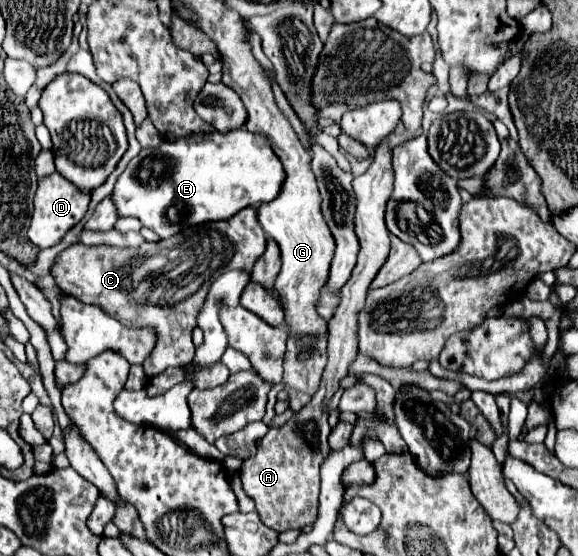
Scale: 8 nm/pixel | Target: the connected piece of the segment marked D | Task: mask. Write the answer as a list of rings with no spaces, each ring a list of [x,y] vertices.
[[[54,171],[48,177],[38,179],[38,189],[36,189],[36,197],[34,197],[34,213],[32,213],[32,223],[28,229],[28,237],[34,245],[38,245],[40,249],[52,247],[56,245],[66,231],[70,231],[86,213],[90,203],[90,195],[80,191],[78,187],[74,187],[74,183],[70,183],[66,177],[62,177],[58,171]]]

